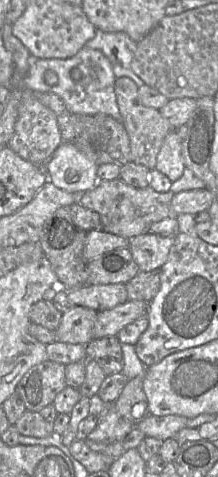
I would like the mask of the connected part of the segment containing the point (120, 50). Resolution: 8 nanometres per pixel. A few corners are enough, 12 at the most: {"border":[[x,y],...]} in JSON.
{"border":[[96,30],[85,47],[101,51],[116,78],[145,83],[131,70],[137,43],[124,32]]}

